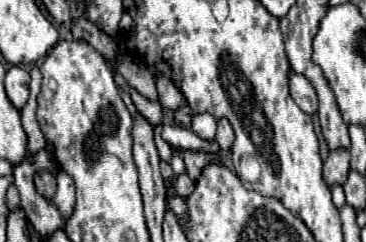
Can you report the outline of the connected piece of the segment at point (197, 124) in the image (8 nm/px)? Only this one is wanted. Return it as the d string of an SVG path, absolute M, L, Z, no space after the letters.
M202 113L202 115L194 115L192 117L192 131L202 137L202 139L208 139L212 141L214 135L216 135L216 119L208 113Z

